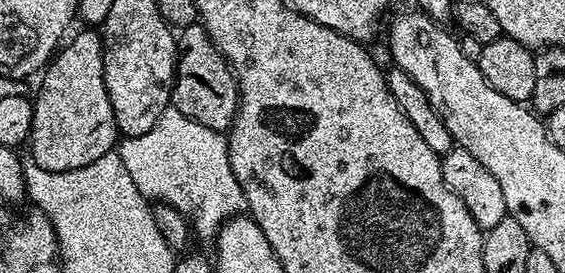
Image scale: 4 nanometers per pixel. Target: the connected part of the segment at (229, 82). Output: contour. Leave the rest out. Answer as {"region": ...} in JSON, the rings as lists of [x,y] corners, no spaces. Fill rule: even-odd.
{"region":[[[195,22],[182,28],[177,35],[177,62],[175,65],[175,86],[171,88],[170,106],[175,107],[185,117],[205,125],[220,133],[231,130],[235,119],[235,108],[239,102],[239,84],[213,41],[207,36],[203,24]]]}

